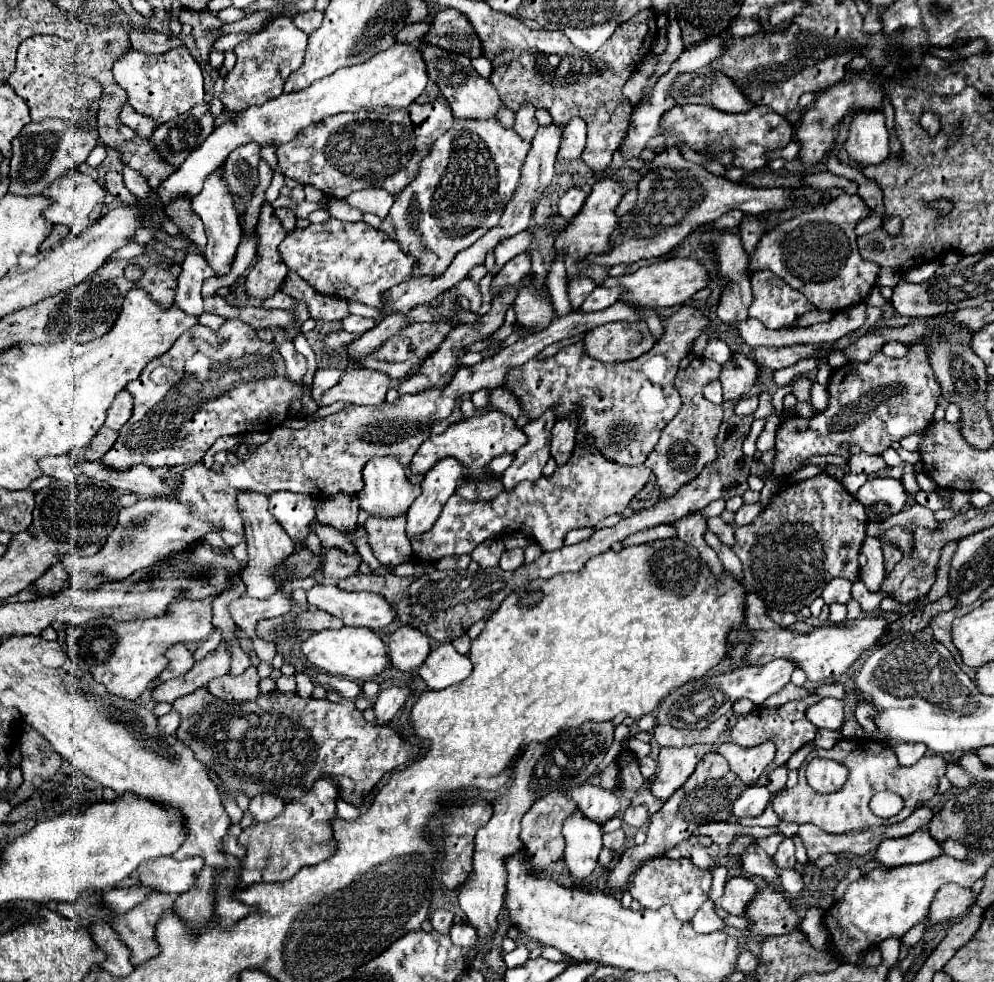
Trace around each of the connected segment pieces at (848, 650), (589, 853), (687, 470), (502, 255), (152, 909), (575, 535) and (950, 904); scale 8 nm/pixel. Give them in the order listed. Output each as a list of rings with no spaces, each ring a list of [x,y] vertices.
[[[746,588],[746,604],[744,604],[744,614],[746,614],[746,624],[756,632],[756,642],[750,646],[750,652],[746,658],[750,660],[748,664],[766,664],[774,658],[790,658],[798,664],[800,670],[806,672],[808,680],[812,682],[826,682],[840,678],[842,674],[848,672],[848,668],[866,652],[876,646],[880,646],[880,638],[888,634],[888,626],[892,624],[884,616],[866,616],[856,622],[848,622],[846,626],[820,626],[812,634],[794,634],[790,630],[782,630],[778,624],[774,624],[766,614],[764,614],[764,602],[754,594],[750,588]]]
[[[576,812],[566,818],[562,834],[566,838],[564,862],[568,872],[574,880],[584,882],[598,866],[598,854],[602,850],[602,826]]]
[[[694,358],[688,368],[678,370],[674,386],[682,398],[682,408],[678,414],[666,424],[654,452],[650,452],[646,466],[656,474],[658,486],[662,488],[662,498],[672,496],[680,486],[688,484],[708,462],[716,458],[714,436],[718,434],[718,426],[722,424],[722,406],[708,402],[702,394],[702,388],[714,380],[718,380],[722,366],[708,358]]]
[[[524,230],[518,236],[512,236],[510,240],[504,240],[502,244],[498,244],[498,248],[494,250],[494,256],[496,256],[496,270],[494,272],[498,272],[514,256],[526,252],[526,248],[532,244],[532,240],[534,240],[534,232]]]
[[[150,892],[142,904],[114,918],[112,928],[118,932],[118,940],[132,952],[130,960],[134,966],[158,952],[158,946],[154,944],[154,926],[160,914],[174,906],[174,900],[176,896]]]
[[[576,528],[576,530],[570,530],[564,538],[564,544],[576,544],[576,542],[582,542],[582,540],[588,540],[592,536],[594,528]]]
[[[946,884],[936,892],[928,918],[932,924],[958,918],[966,914],[974,902],[976,902],[976,896],[970,888],[964,888],[958,884]]]

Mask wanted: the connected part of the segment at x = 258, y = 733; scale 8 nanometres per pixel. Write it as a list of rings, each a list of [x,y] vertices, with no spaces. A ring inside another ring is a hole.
[[[200,688],[194,694],[186,694],[174,700],[172,706],[182,716],[176,736],[194,750],[206,768],[212,768],[224,780],[224,786],[230,794],[244,790],[248,798],[256,794],[276,794],[284,802],[290,802],[300,798],[302,792],[310,790],[316,780],[328,776],[338,782],[342,800],[344,796],[350,796],[346,802],[356,806],[364,796],[370,794],[370,790],[386,772],[398,768],[398,764],[408,762],[418,752],[416,746],[402,742],[390,726],[374,726],[372,722],[366,722],[362,712],[356,710],[354,702],[348,698],[342,698],[340,704],[334,704],[330,700],[300,698],[292,692],[280,694],[274,690],[270,694],[260,694],[254,702],[226,706],[224,702],[210,696],[206,688]]]

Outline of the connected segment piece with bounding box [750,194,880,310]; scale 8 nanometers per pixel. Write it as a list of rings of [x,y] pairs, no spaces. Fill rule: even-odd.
[[[840,194],[830,204],[820,204],[810,212],[780,222],[762,236],[756,252],[750,256],[750,272],[772,270],[788,286],[802,292],[818,310],[840,310],[858,304],[874,288],[880,270],[878,264],[860,258],[858,246],[848,246],[856,238],[856,222],[868,214],[870,208],[858,194]],[[844,234],[848,240],[844,240]]]

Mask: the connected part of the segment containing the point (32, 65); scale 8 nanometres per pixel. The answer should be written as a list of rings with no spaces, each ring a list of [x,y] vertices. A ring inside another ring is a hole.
[[[30,36],[20,44],[16,70],[8,78],[8,82],[16,90],[16,94],[26,100],[34,122],[42,122],[44,118],[80,122],[88,114],[86,104],[100,96],[102,88],[98,80],[90,76],[68,78],[68,66],[62,64],[62,56],[68,56],[70,52],[74,52],[72,42],[66,42],[58,36]]]

